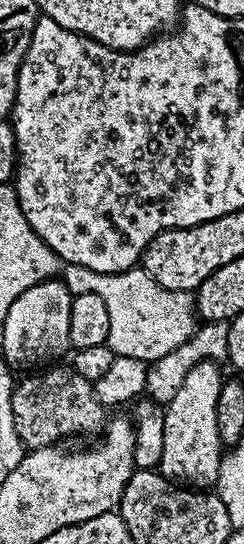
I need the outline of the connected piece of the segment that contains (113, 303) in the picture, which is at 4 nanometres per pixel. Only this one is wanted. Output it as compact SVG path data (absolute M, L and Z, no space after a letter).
M70 264L63 268L62 280L69 293L93 293L106 303L106 311L110 314L106 344L117 357L145 363L157 361L162 355L182 347L182 343L190 340L198 328L193 298L177 289L162 287L143 267L128 269L124 273L95 273L86 267Z

